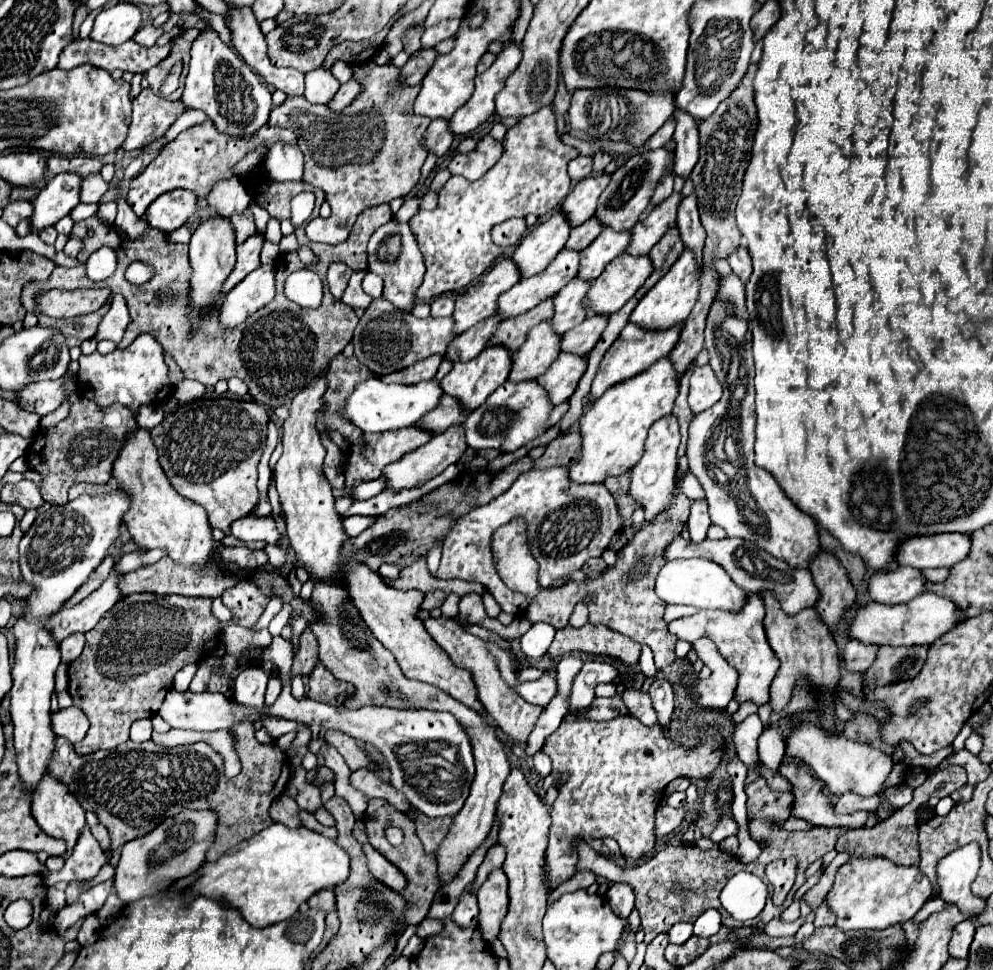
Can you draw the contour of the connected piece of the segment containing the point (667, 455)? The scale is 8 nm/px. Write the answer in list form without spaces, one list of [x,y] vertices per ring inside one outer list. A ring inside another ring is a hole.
[[[669,414],[657,420],[649,428],[649,436],[645,442],[645,454],[643,458],[633,466],[631,476],[631,490],[629,494],[643,504],[645,520],[655,520],[661,516],[661,512],[667,512],[675,500],[675,468],[677,468],[677,446],[679,446],[681,434],[679,434],[679,420]]]

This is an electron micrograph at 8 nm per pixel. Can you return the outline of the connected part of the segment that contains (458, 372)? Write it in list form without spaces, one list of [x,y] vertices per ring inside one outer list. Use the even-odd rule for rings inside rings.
[[[487,346],[473,360],[469,360],[469,362],[457,362],[453,366],[453,370],[441,380],[441,386],[443,386],[445,394],[459,398],[465,408],[469,408],[469,410],[479,408],[481,404],[485,404],[485,400],[491,396],[491,392],[509,378],[509,368],[513,366],[511,362],[513,362],[513,352],[509,352],[509,348]]]

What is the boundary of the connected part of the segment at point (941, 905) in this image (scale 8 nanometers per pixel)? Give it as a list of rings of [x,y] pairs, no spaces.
[[[931,900],[931,902],[929,902],[929,904],[927,904],[927,906],[925,906],[925,908],[923,908],[915,918],[913,918],[913,920],[925,920],[931,912],[940,912],[947,906],[948,903],[944,900]]]

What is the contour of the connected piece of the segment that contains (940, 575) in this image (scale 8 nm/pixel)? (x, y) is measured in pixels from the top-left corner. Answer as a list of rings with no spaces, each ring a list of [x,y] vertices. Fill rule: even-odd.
[[[935,568],[935,570],[923,570],[925,578],[929,582],[945,582],[949,578],[949,568]]]

